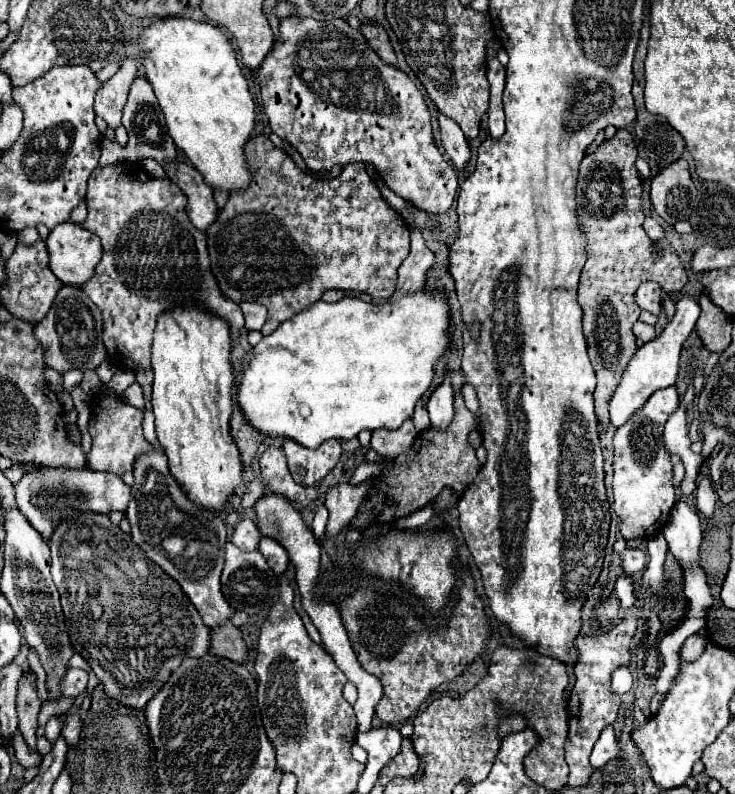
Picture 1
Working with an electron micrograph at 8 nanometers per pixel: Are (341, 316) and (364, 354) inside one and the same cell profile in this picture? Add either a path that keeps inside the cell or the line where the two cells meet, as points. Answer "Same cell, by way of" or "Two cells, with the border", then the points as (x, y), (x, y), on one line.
Same cell, by way of (355, 334)

